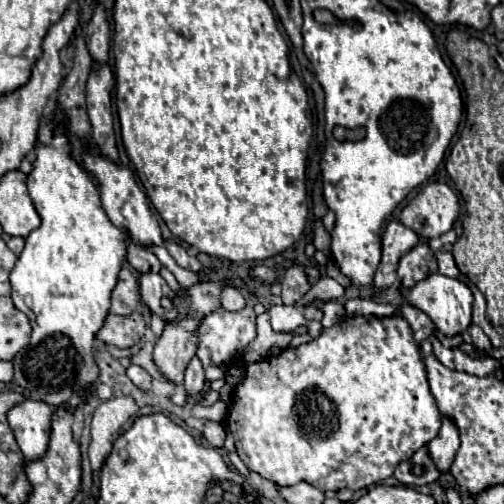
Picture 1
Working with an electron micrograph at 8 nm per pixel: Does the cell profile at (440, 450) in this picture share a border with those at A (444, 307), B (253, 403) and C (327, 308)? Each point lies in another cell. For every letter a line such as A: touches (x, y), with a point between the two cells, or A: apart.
A: apart
B: touches (437, 433)
C: apart

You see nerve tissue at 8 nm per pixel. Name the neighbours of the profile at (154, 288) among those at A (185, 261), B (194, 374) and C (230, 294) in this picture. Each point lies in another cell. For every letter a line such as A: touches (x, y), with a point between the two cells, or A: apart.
A: apart
B: apart
C: apart

